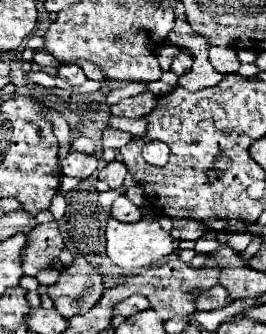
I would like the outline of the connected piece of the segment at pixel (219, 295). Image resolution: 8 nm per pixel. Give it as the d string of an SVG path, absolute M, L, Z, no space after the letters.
M214 286L206 292L202 292L196 300L196 310L218 310L230 304L228 292L222 286Z

